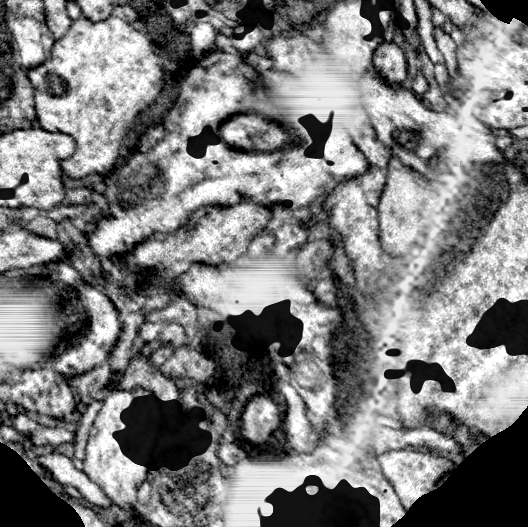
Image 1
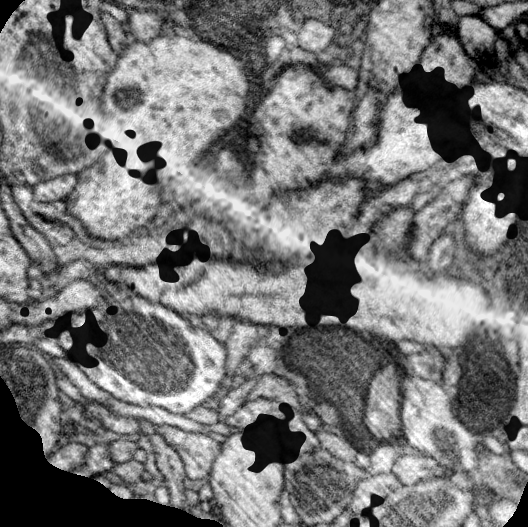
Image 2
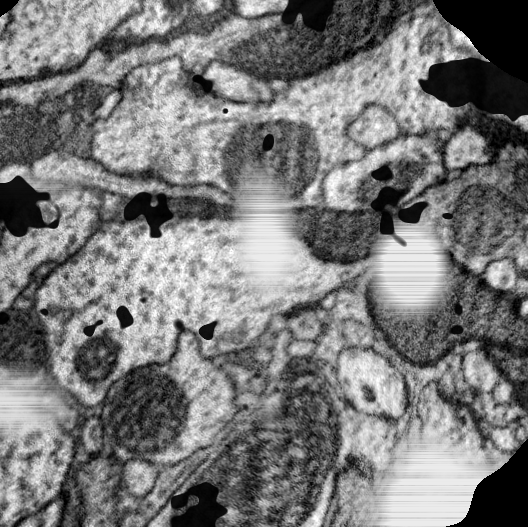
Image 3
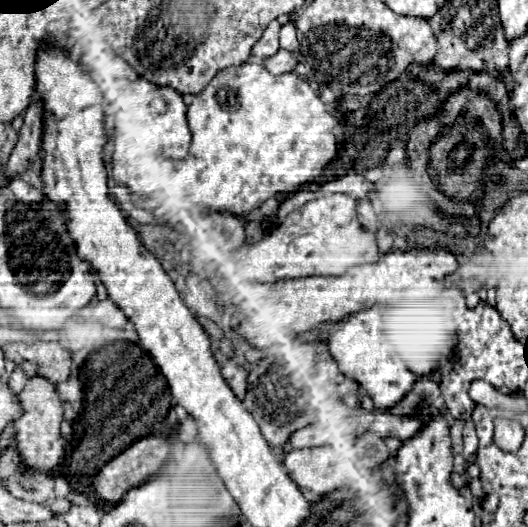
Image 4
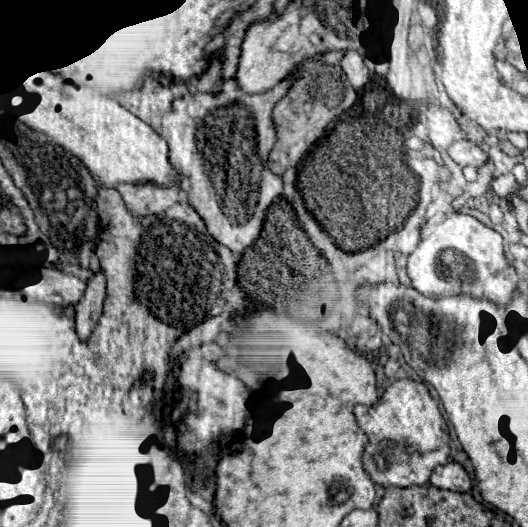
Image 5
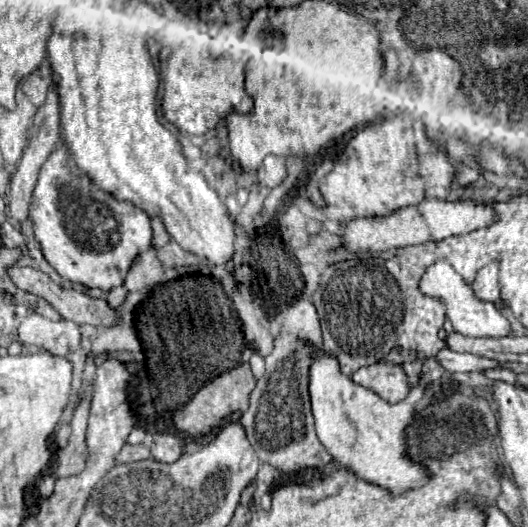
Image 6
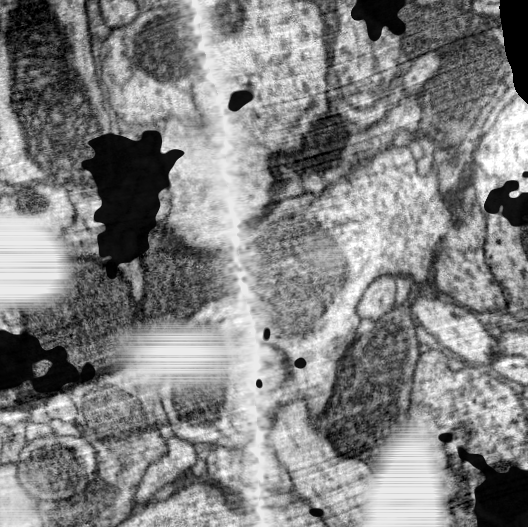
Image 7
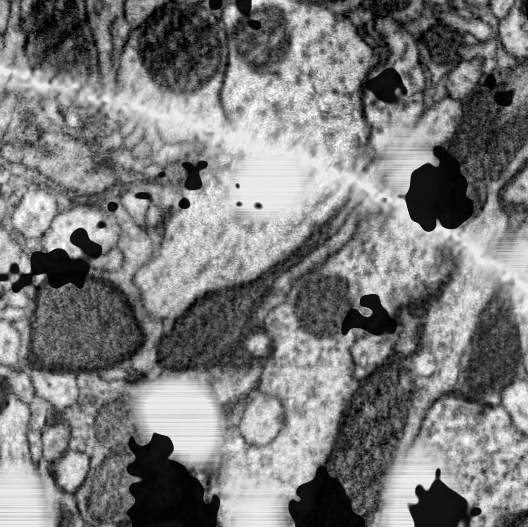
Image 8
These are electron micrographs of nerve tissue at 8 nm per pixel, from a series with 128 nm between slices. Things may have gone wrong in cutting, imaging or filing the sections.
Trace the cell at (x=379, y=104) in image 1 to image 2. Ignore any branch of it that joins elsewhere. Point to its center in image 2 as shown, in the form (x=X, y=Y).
(x=519, y=120)

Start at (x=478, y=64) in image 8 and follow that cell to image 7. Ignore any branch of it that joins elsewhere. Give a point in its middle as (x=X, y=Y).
(x=424, y=66)

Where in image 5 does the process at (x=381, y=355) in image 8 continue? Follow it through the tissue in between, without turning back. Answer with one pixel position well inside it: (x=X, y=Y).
(x=87, y=311)

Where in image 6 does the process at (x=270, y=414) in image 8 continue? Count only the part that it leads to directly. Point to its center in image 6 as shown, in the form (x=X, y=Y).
(x=390, y=381)

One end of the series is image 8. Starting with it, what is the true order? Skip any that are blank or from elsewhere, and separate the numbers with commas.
8, 3, 7, 5, 6, 4, 2, 1

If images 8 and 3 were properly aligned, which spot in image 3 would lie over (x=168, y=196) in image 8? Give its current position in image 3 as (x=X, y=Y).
(x=280, y=337)

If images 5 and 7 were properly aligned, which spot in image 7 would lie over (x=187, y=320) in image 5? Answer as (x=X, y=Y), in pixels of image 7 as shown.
(x=297, y=227)

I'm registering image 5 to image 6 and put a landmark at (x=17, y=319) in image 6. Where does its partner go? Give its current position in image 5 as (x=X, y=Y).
(x=512, y=168)

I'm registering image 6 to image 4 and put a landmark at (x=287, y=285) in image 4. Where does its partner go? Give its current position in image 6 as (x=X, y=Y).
(x=354, y=222)

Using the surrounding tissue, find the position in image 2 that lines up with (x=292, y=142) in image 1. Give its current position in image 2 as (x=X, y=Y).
(x=355, y=141)

